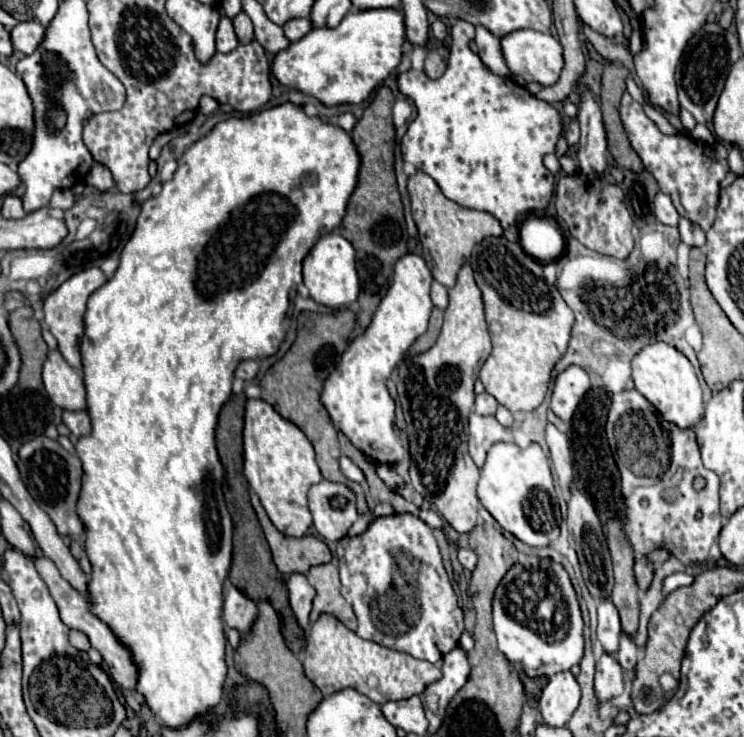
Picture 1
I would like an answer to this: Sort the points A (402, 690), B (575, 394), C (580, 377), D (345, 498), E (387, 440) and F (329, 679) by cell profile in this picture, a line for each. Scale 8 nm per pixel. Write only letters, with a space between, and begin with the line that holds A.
A F
B C
D
E

